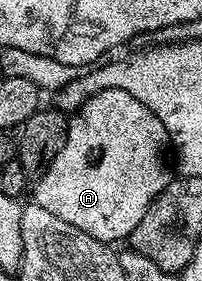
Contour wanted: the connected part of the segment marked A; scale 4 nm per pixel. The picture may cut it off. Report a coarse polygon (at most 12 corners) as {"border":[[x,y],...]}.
{"border":[[124,89],[70,118],[33,201],[116,243],[167,186],[167,132]]}

